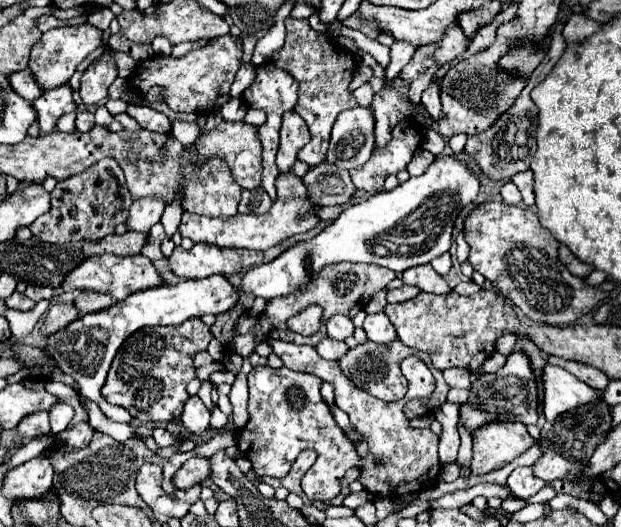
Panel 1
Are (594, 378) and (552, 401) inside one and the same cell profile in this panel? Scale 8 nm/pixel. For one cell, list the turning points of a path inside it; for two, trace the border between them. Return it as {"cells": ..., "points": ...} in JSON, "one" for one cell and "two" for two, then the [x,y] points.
{"cells":"two","points":[[548,362],[551,365],[566,369],[569,373],[575,375],[577,379],[586,383],[586,386],[602,392]]}

